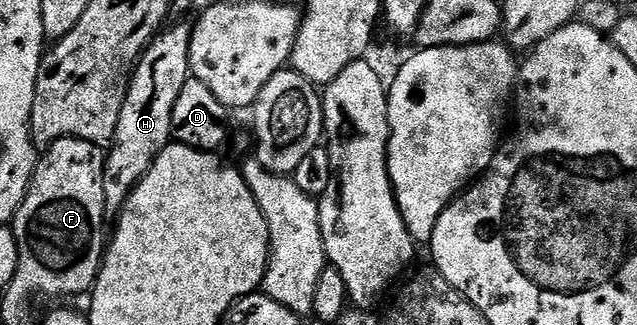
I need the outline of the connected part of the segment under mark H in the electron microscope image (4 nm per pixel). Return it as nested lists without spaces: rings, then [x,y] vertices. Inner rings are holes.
[[[175,24],[164,27],[155,39],[143,49],[131,83],[127,86],[125,106],[121,106],[121,119],[117,122],[117,134],[103,162],[103,185],[108,213],[118,214],[123,203],[145,178],[153,166],[157,154],[166,144],[172,143],[173,105],[181,95],[181,86],[191,76],[192,25]]]

